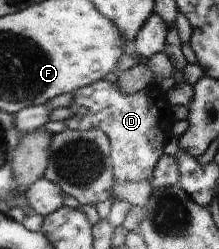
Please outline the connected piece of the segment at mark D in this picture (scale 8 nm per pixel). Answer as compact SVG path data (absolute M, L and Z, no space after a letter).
M97 80L73 92L73 103L69 106L72 116L62 122L75 131L102 129L109 138L113 178L118 182L137 183L148 181L156 163L164 152L168 139L163 136L160 118L152 114L145 89L125 95L117 84Z

